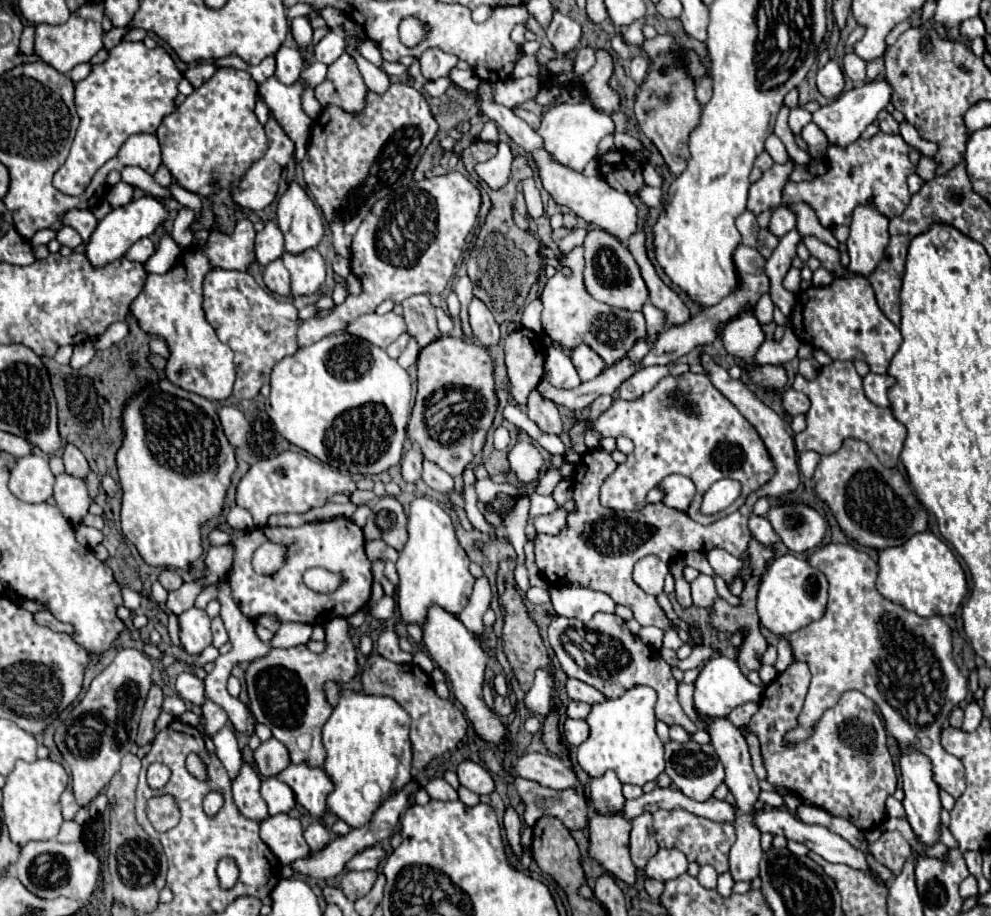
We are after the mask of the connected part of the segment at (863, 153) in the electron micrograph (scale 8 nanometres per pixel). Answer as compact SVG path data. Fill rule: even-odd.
M878 132L870 140L858 138L848 146L830 146L828 152L834 152L828 160L828 170L822 176L814 176L812 180L792 182L788 180L782 188L782 202L796 204L806 202L816 212L820 224L824 228L834 228L838 224L850 224L852 212L856 206L866 204L874 198L874 208L886 216L888 220L900 216L910 202L908 192L908 176L916 172L916 166L908 158L908 144L900 134L884 134Z

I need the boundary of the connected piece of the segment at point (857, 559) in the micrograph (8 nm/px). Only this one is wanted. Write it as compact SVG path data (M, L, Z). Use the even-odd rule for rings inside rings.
M830 542L830 544L826 544L826 546L820 546L816 552L812 552L812 554L808 556L808 564L814 566L814 568L818 568L818 570L828 578L830 596L828 596L826 614L824 614L818 622L812 622L812 624L800 628L798 632L790 634L790 644L792 644L792 650L794 650L794 658L796 658L796 660L802 660L802 662L806 662L806 664L810 666L812 682L810 682L810 690L808 690L808 694L806 694L806 702L804 702L804 706L802 706L802 712L800 712L800 716L798 716L798 724L796 724L796 728L788 730L788 734L784 736L784 742L786 742L788 746L796 746L798 742L810 738L810 736L812 736L812 730L814 730L816 722L820 720L820 714L824 714L824 710L832 708L832 706L840 700L840 696L842 696L844 692L848 692L848 690L860 690L862 694L866 694L866 696L880 708L880 714L882 714L882 718L884 718L886 730L888 730L890 736L894 736L894 738L898 740L898 746L900 746L902 750L912 748L912 750L920 750L922 754L926 754L926 756L930 758L930 762L932 762L932 774L934 774L934 782L938 784L938 788L942 788L942 790L948 792L954 800L958 800L960 794L964 794L964 790L966 790L964 766L962 766L962 762L960 762L956 756L948 754L948 752L942 748L942 744L940 744L940 732L942 732L942 728L948 724L948 716L950 716L952 708L958 706L958 704L966 698L966 694L968 694L968 680L962 676L962 672L958 670L958 666L956 666L956 662L954 662L954 658L952 658L952 634L950 634L948 624L946 624L940 616L920 618L916 612L910 612L910 610L906 610L906 608L902 608L902 606L890 602L890 600L886 600L886 598L876 590L878 564L876 564L866 552L860 552L860 550L856 550L854 546L850 546L850 544L832 544L832 542Z

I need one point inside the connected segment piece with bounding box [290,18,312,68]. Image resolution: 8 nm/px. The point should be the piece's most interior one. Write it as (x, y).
(301, 30)

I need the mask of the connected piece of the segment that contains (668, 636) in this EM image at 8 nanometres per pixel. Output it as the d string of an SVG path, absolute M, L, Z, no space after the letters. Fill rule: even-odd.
M668 630L664 633L663 647L677 651L684 643L675 630Z

